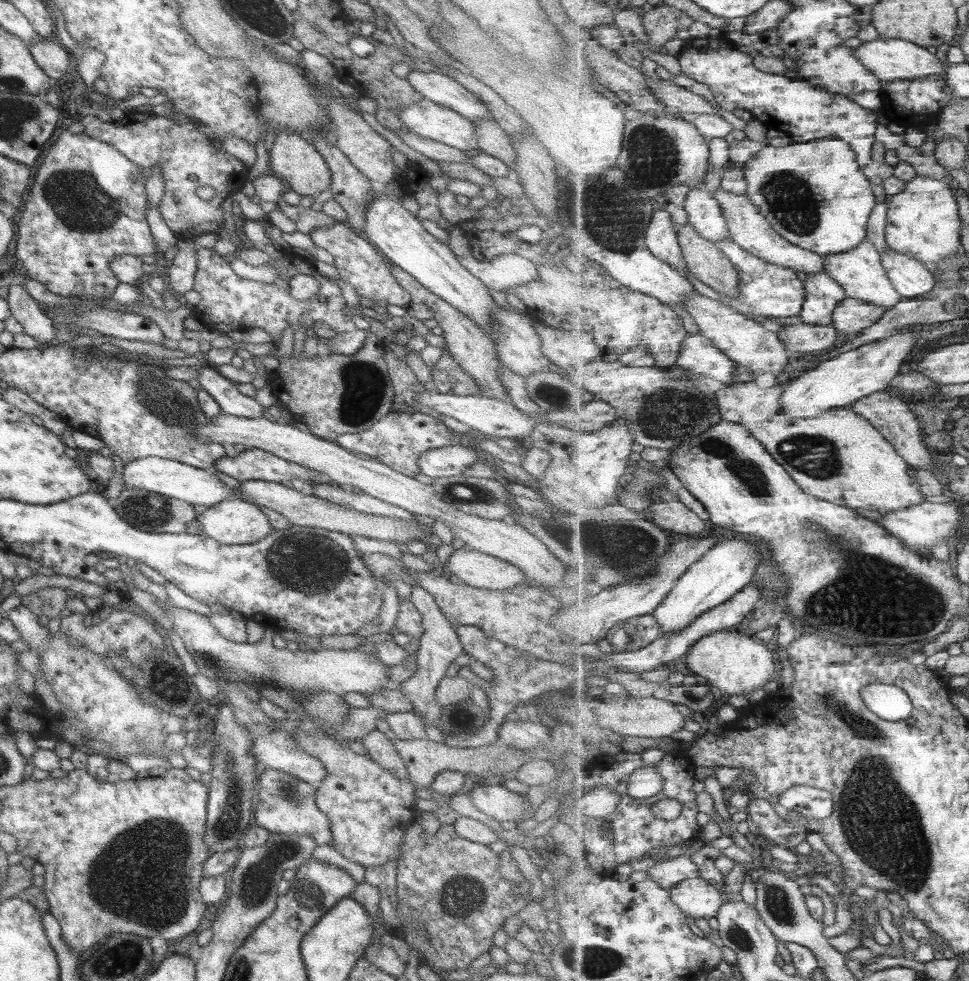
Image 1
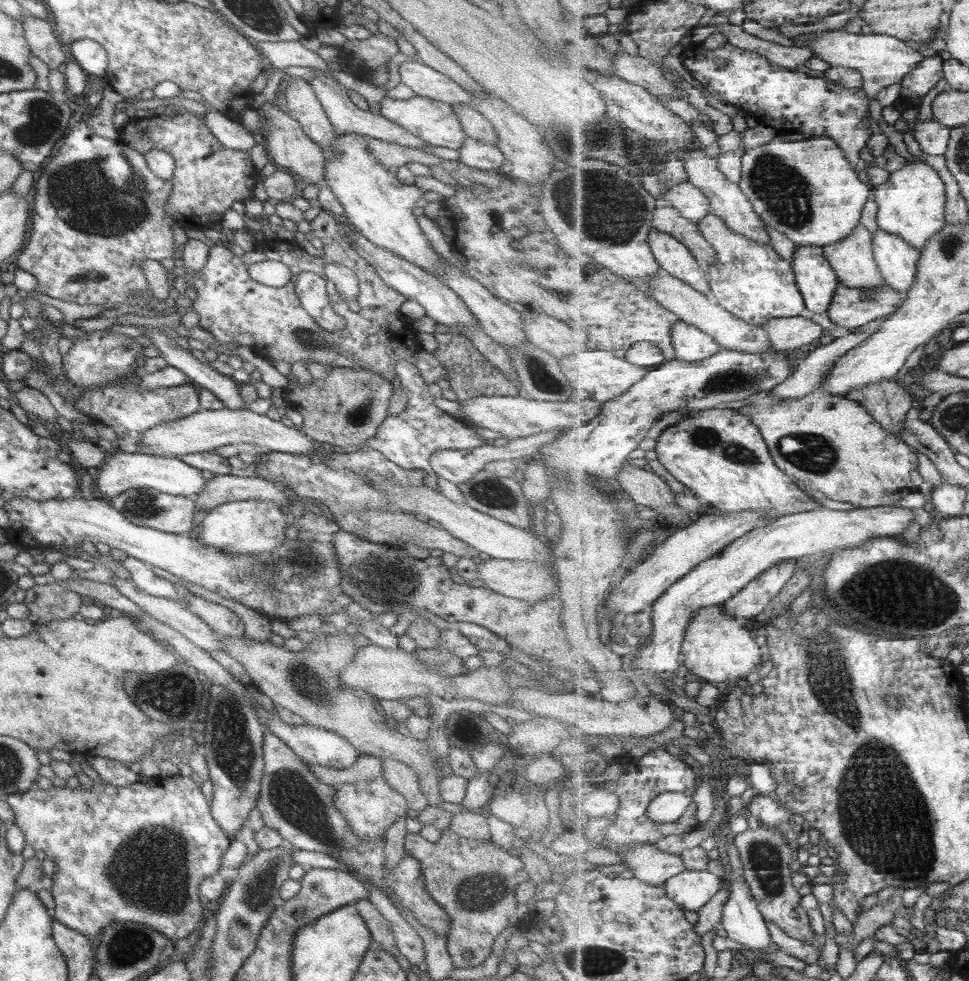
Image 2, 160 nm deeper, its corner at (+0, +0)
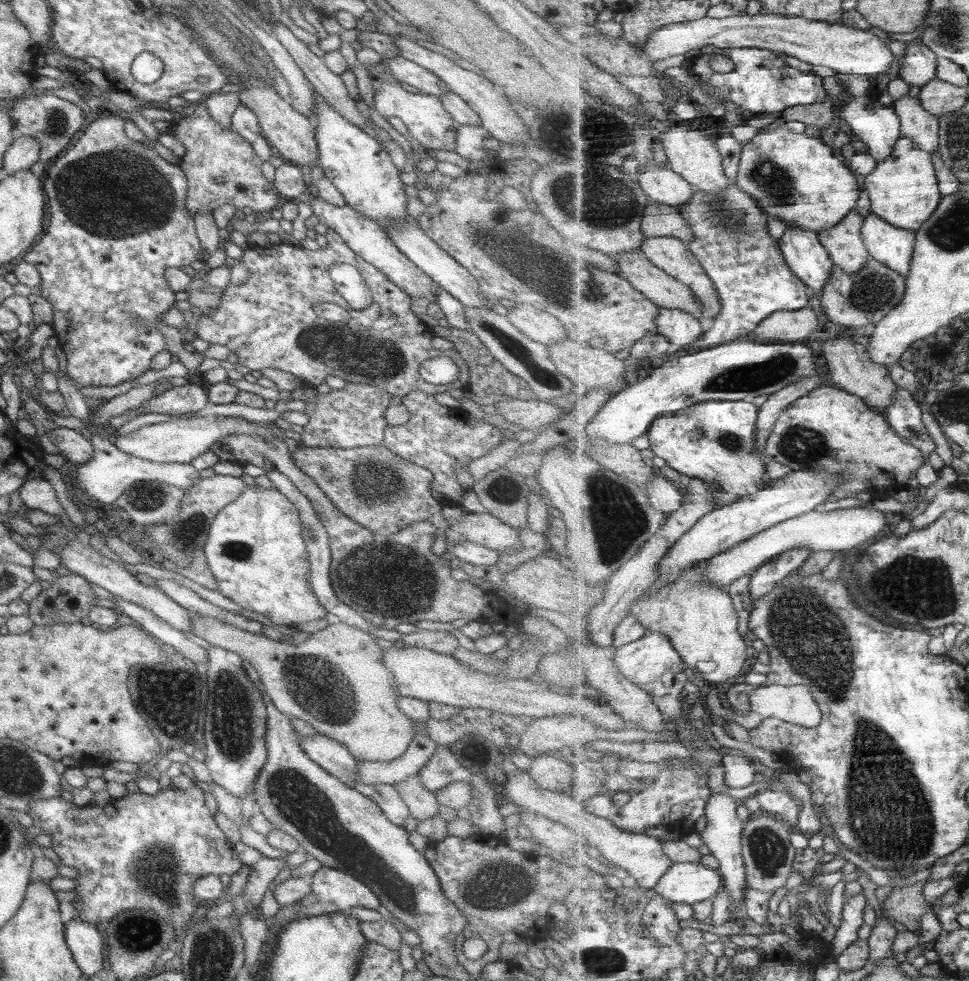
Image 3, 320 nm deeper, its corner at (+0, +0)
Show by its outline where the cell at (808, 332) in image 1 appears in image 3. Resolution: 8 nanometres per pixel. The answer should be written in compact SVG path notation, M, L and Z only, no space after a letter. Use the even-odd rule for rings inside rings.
M812 308L781 310L761 322L754 333L757 338L762 338L763 342L768 343L808 343L808 338L819 328L817 315L818 311Z

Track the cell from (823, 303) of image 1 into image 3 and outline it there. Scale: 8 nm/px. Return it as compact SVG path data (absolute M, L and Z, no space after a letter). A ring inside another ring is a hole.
M787 224L778 245L791 270L811 287L811 292L821 294L835 264L818 234L814 230Z

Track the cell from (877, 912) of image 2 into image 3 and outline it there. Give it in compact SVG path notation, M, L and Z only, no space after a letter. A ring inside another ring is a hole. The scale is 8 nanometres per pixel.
M917 881L912 885L895 887L888 895L882 910L884 914L892 916L893 920L901 923L908 931L921 928L921 916L927 913L927 902L923 894L924 881Z

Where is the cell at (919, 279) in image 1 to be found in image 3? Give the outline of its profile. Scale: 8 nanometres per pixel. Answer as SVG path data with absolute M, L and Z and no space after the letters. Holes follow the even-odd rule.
M873 212L864 218L862 237L874 259L909 274L916 243L914 230L899 228Z

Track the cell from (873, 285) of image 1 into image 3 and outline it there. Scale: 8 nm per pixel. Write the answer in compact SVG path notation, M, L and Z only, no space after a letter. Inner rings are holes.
M855 208L838 225L818 232L834 264L849 274L857 273L871 258L862 237L863 223L864 216Z

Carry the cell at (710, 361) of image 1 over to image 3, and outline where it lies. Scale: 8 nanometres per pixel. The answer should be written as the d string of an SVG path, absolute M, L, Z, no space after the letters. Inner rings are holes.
M662 308L658 326L659 333L663 334L671 344L677 345L679 349L690 348L695 342L699 342L699 338L705 336L699 318L691 316L691 313L685 310Z

